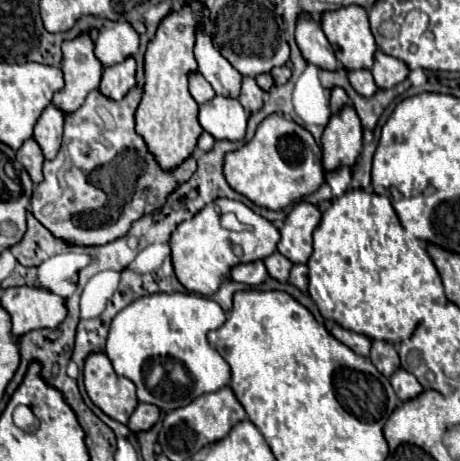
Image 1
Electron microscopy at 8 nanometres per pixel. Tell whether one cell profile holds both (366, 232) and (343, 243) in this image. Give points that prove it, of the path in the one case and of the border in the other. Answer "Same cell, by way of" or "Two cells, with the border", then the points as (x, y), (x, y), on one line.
Same cell, by way of (357, 230)

